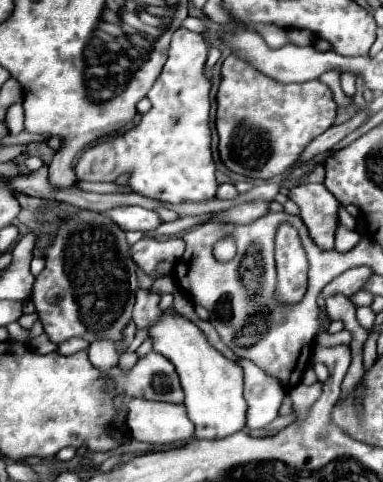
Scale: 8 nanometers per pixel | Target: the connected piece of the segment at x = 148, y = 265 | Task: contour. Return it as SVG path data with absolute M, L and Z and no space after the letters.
M140 239L132 247L132 259L146 275L156 277L156 267L162 261L176 263L184 251L185 243L182 239L168 239L168 241Z

